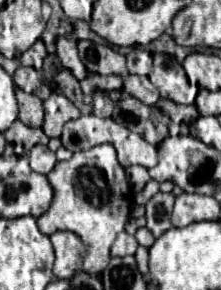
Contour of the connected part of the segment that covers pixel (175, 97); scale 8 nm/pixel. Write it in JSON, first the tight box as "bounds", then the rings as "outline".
{"bounds":[150,53,196,105],"outline":[[[166,53],[154,55],[154,69],[150,81],[160,93],[160,97],[166,97],[174,103],[186,103],[186,105],[194,103],[196,89],[190,87],[182,65],[172,55]]]}

